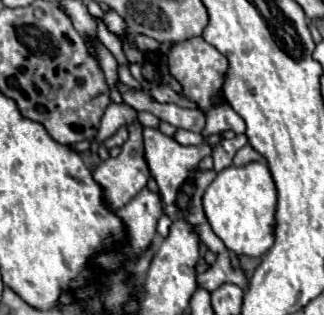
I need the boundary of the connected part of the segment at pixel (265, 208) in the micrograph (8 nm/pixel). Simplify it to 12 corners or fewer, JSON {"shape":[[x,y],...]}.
{"shape":[[266,163],[226,167],[202,197],[236,255],[274,243],[276,187]]}

